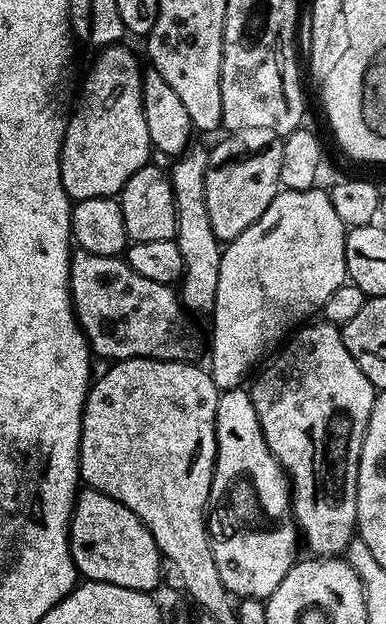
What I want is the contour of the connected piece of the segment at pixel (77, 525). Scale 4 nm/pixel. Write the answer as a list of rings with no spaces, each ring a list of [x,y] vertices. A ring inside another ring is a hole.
[[[84,487],[75,497],[69,535],[71,557],[80,577],[148,594],[156,591],[161,565],[159,547],[141,518],[121,506],[121,502],[101,494],[96,488]]]

